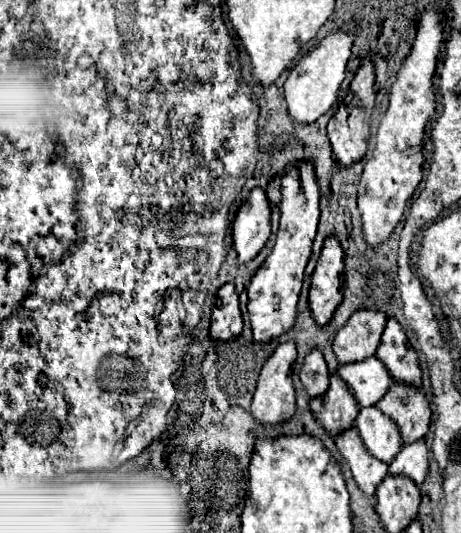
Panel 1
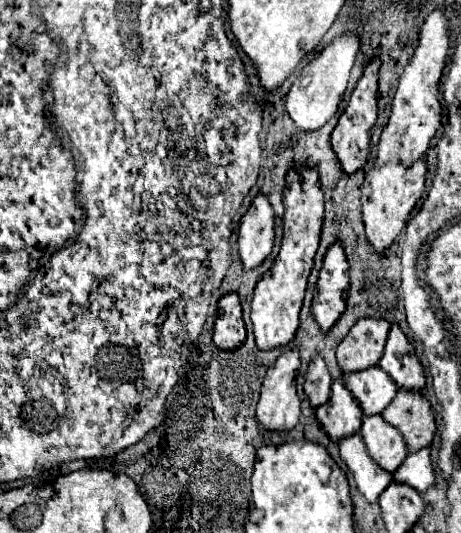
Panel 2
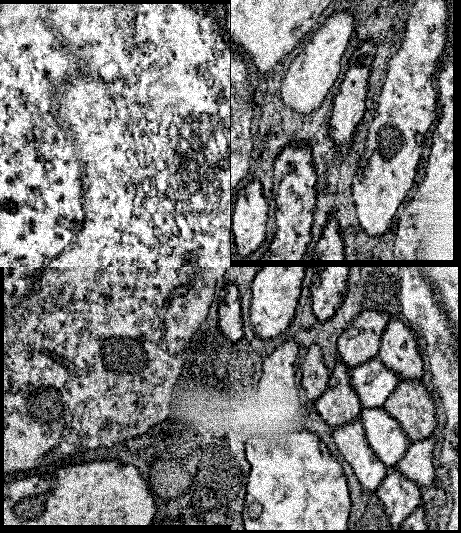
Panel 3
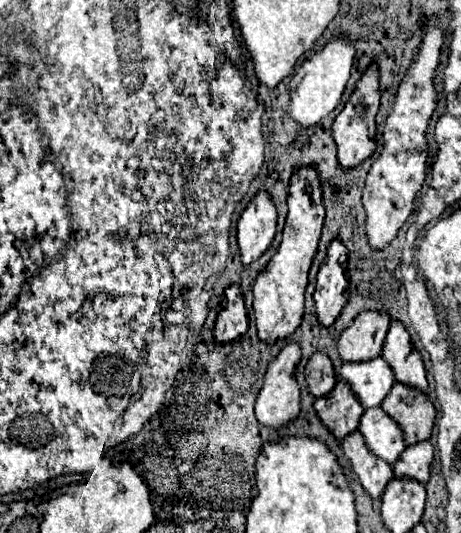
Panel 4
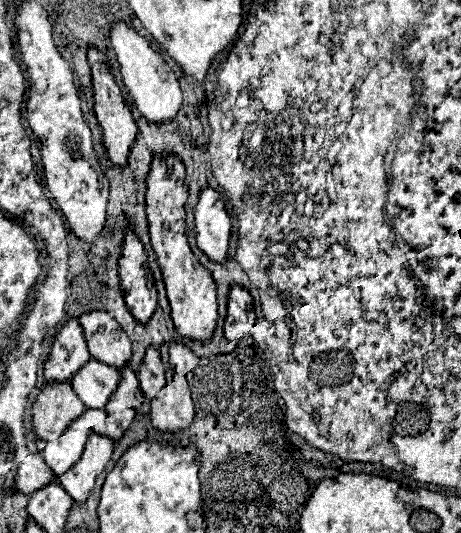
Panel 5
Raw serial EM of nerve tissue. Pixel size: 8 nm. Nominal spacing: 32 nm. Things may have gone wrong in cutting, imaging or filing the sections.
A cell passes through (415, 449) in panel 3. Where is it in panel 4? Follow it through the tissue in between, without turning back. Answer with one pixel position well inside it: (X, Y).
(415, 463)

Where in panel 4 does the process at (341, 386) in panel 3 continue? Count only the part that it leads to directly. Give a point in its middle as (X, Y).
(340, 413)

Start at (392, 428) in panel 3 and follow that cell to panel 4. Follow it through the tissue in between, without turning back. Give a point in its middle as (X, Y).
(383, 435)

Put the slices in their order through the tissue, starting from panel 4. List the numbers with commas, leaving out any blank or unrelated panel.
4, 1, 2, 5, 3

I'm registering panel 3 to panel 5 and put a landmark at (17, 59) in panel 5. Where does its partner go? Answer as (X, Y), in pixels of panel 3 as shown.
(443, 56)

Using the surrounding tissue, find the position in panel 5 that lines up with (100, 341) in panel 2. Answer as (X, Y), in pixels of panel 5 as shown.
(351, 345)

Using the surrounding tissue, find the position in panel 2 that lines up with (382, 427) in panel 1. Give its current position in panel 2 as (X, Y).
(385, 438)

